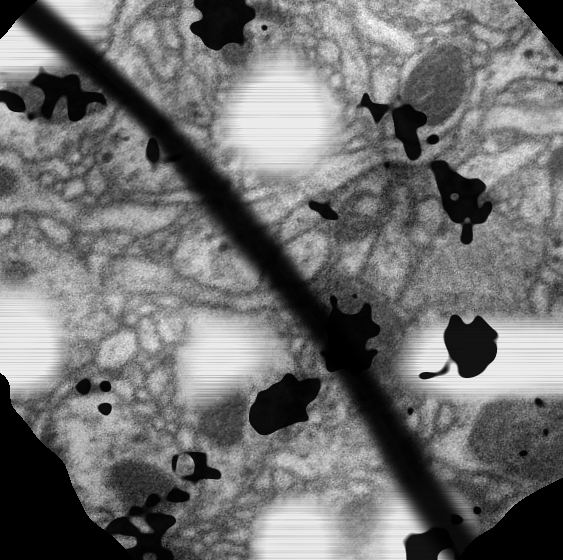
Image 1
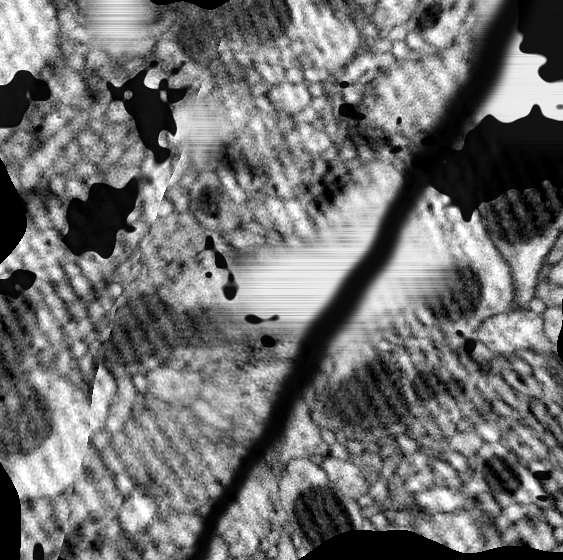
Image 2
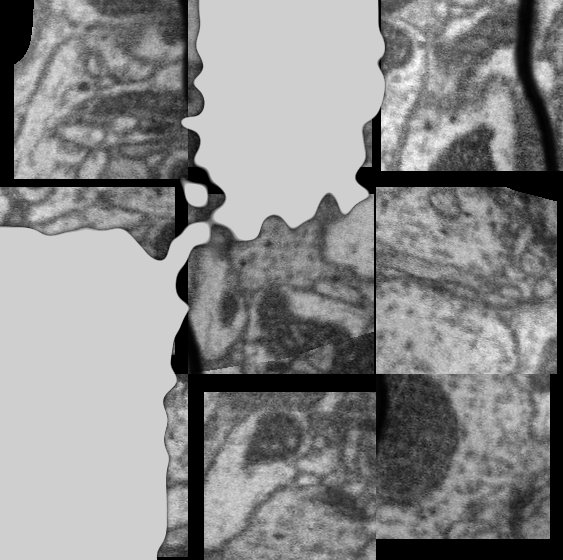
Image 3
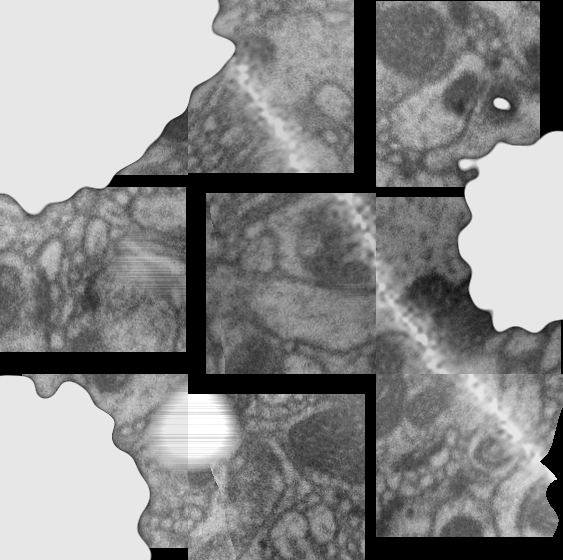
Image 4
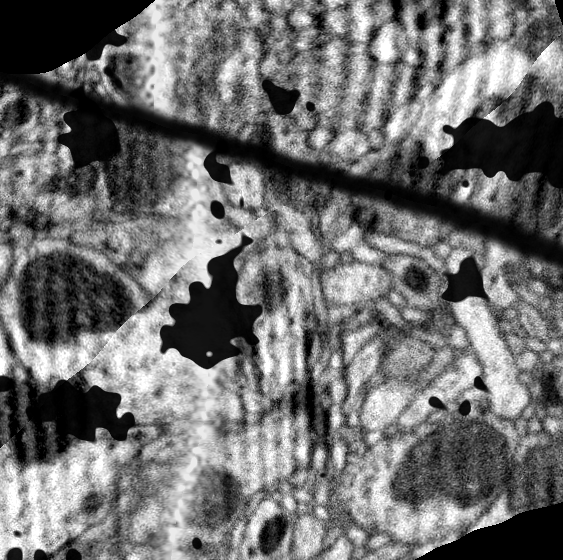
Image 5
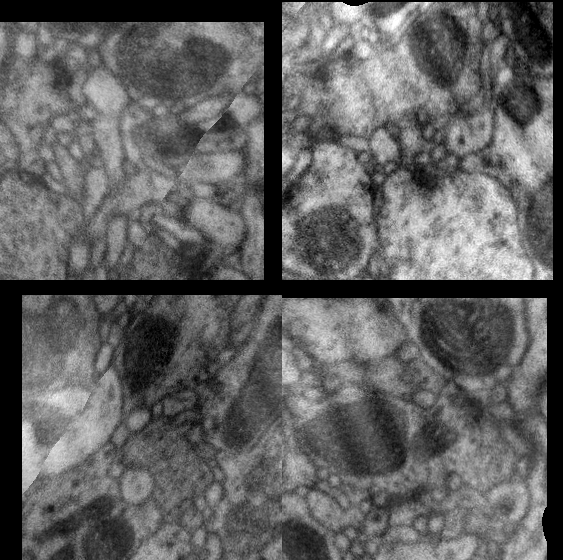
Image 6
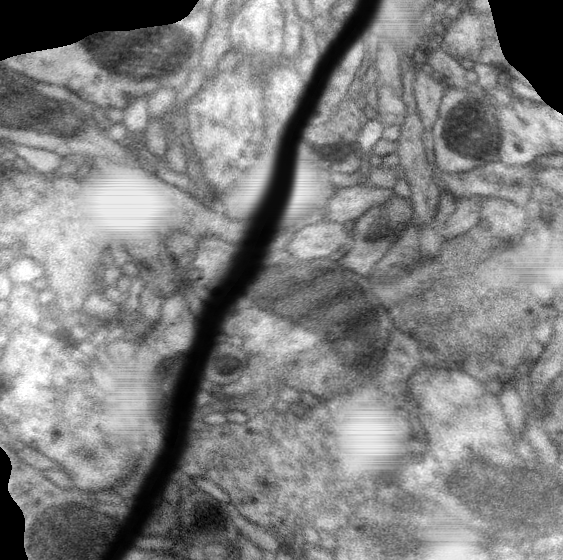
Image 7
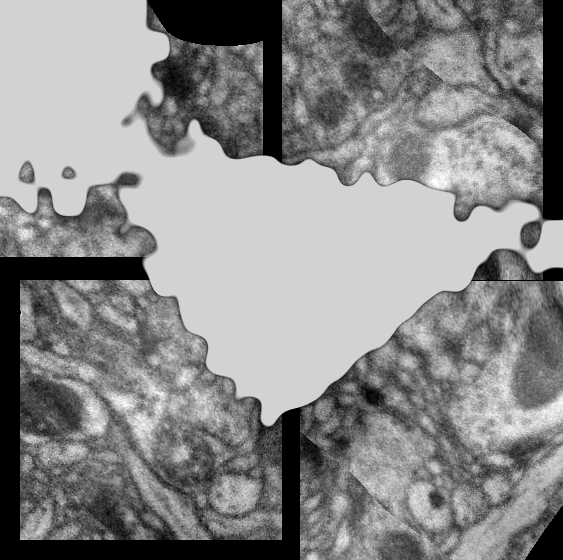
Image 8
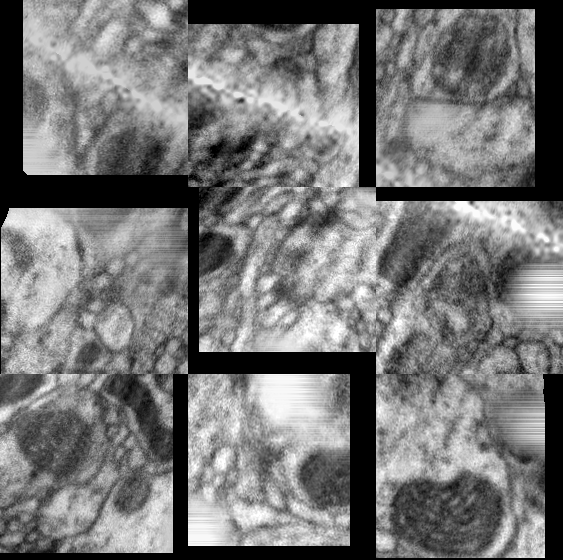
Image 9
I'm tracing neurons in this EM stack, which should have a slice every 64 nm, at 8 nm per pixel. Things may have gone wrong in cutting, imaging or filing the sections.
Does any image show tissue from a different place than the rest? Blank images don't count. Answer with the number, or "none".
3

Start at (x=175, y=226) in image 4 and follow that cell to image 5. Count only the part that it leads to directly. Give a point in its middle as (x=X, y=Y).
(x=351, y=282)

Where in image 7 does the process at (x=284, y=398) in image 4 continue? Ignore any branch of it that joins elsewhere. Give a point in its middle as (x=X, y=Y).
(x=318, y=240)

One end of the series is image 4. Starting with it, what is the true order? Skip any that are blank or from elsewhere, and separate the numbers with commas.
4, 9, 6, 5, 2, 8, 1, 7

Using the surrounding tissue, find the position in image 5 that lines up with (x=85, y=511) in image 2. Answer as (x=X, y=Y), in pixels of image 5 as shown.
(x=436, y=19)

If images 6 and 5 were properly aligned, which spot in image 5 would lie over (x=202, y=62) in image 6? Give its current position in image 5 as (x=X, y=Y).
(x=426, y=478)

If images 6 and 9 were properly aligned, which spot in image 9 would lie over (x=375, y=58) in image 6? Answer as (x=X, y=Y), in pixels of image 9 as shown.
(x=362, y=227)

